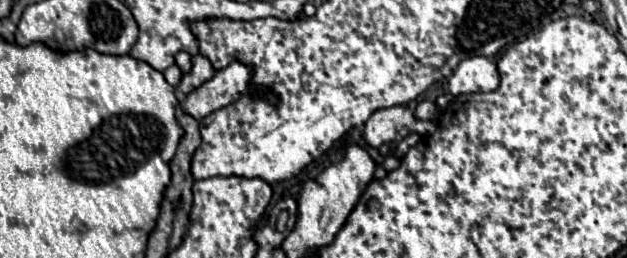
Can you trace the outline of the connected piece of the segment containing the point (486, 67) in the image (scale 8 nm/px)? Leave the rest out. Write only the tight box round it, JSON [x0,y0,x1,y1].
[449,56,499,95]

